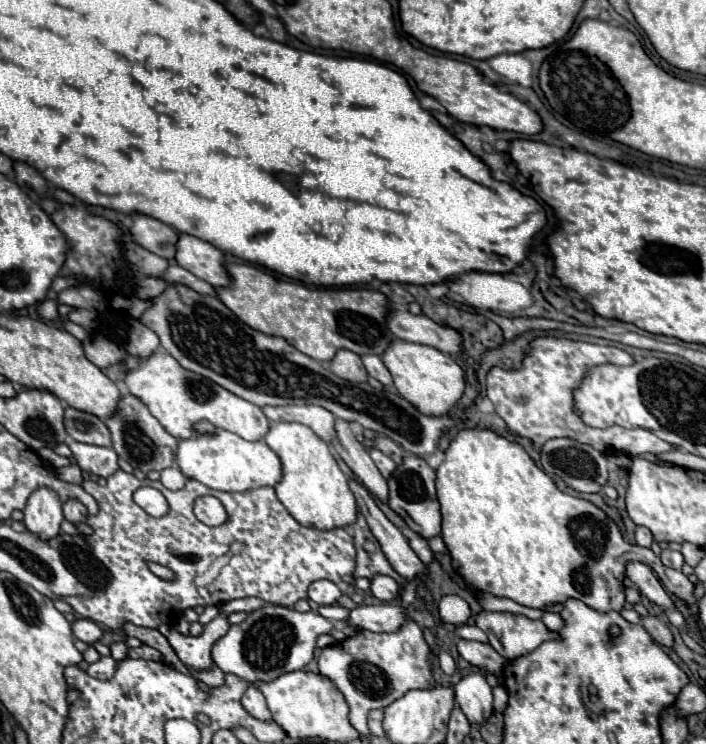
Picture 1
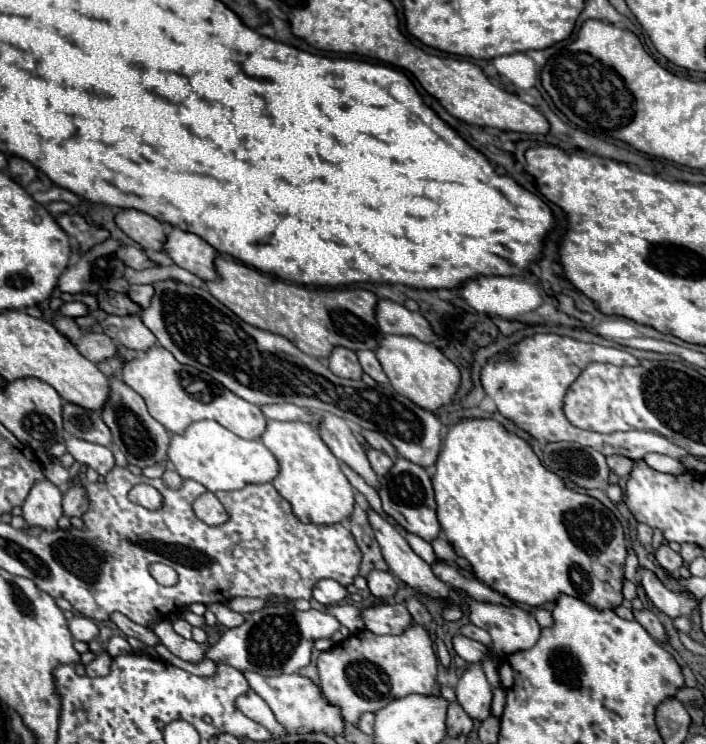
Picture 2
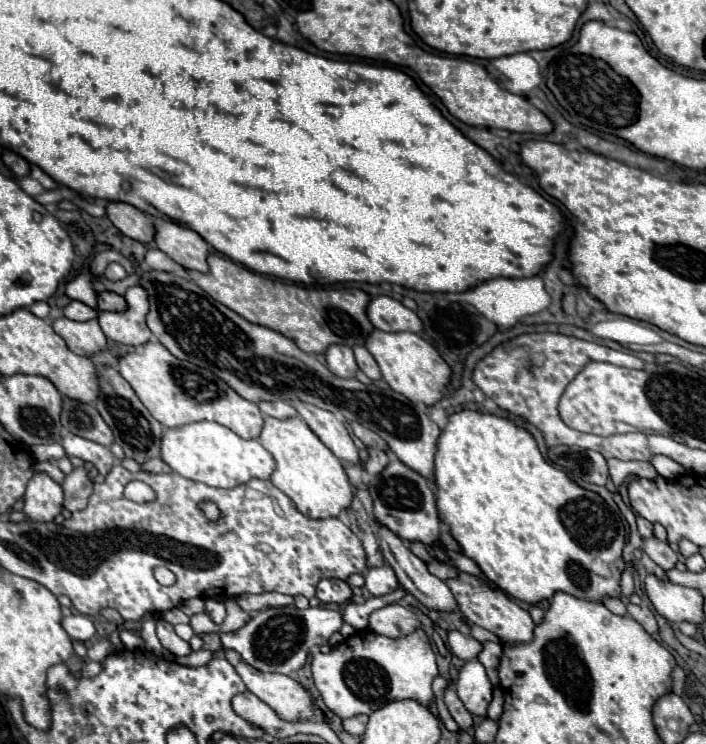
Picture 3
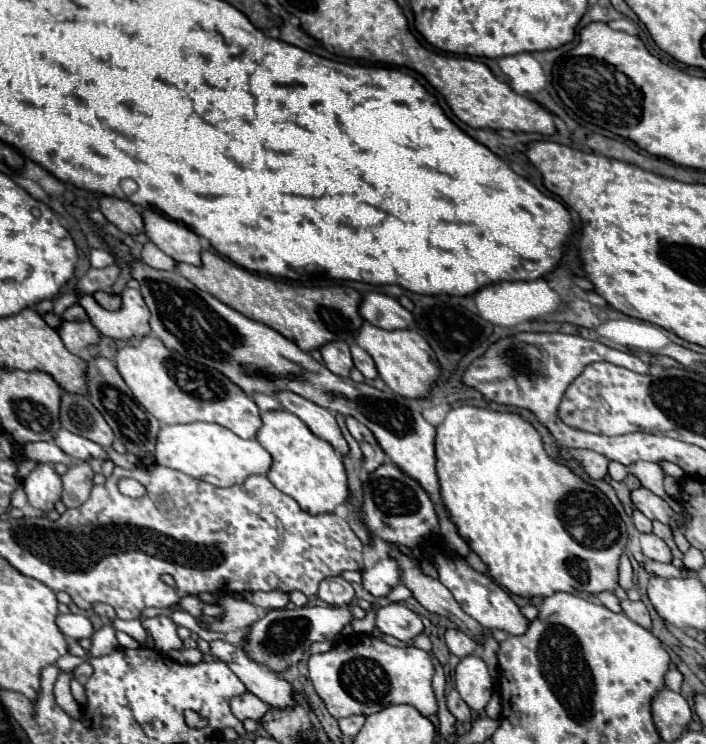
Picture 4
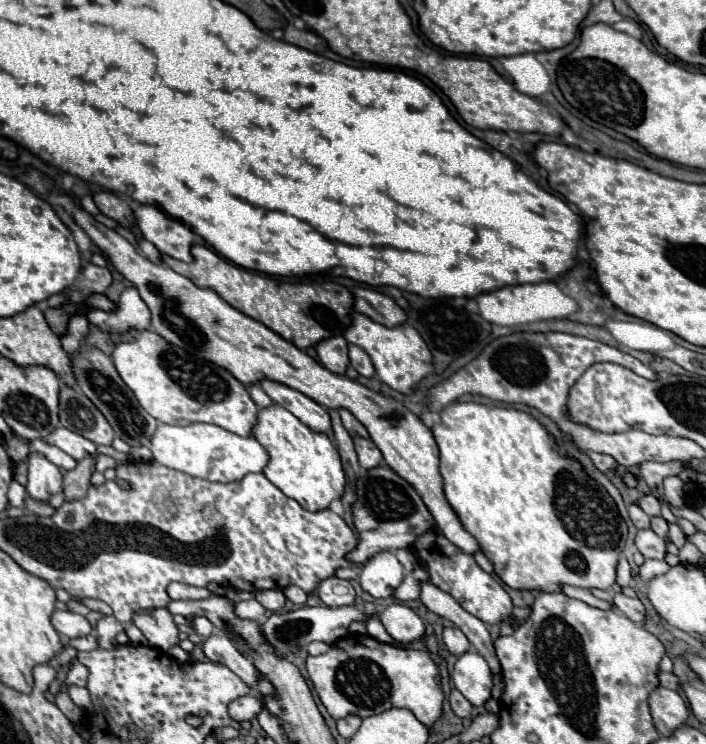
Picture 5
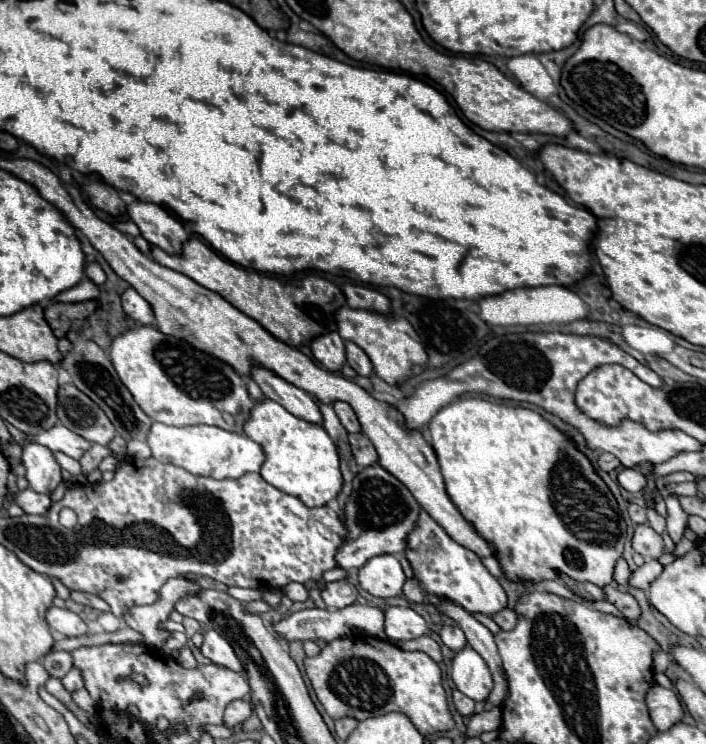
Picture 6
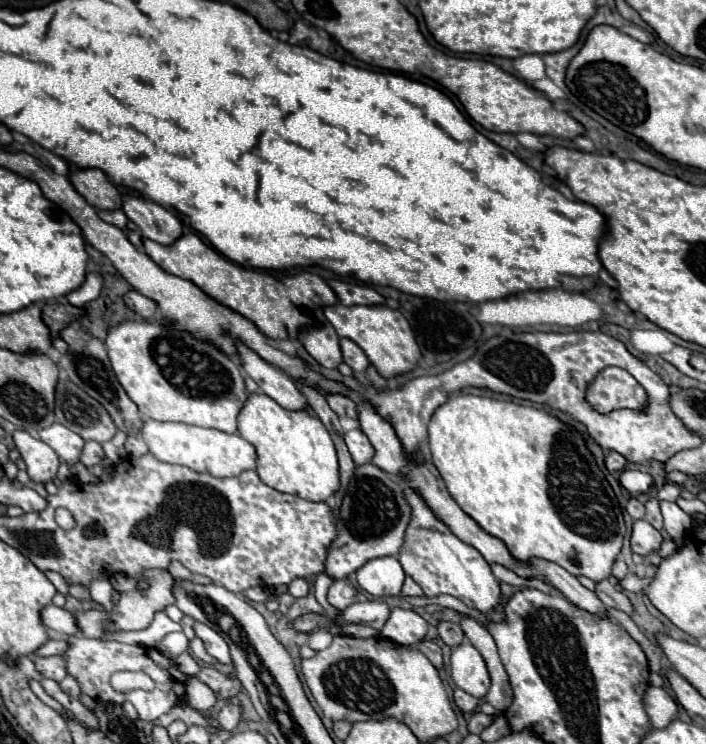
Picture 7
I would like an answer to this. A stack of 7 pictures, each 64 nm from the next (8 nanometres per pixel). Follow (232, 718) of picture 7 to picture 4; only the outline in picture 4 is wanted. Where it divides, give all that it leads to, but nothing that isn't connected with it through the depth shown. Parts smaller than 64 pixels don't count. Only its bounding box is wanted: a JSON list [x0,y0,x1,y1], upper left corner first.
[230,692,268,720]

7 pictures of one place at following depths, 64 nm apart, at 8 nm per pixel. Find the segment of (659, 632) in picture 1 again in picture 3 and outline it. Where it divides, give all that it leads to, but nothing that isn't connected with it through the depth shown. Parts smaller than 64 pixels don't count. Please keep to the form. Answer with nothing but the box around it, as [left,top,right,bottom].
[626,604,658,634]

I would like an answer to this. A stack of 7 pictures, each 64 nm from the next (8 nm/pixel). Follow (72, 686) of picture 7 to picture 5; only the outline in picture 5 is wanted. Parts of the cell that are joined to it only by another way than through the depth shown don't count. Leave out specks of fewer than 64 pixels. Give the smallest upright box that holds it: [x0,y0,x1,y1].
[64,664,88,686]

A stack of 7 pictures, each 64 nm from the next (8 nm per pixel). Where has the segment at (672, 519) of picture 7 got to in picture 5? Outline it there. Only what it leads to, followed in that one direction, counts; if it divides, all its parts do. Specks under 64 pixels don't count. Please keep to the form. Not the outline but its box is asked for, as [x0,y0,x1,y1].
[664,476,686,548]

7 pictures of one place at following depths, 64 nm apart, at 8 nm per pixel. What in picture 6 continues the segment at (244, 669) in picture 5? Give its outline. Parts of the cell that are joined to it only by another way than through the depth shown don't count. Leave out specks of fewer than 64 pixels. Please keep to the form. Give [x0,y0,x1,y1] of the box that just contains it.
[202,630,242,674]

